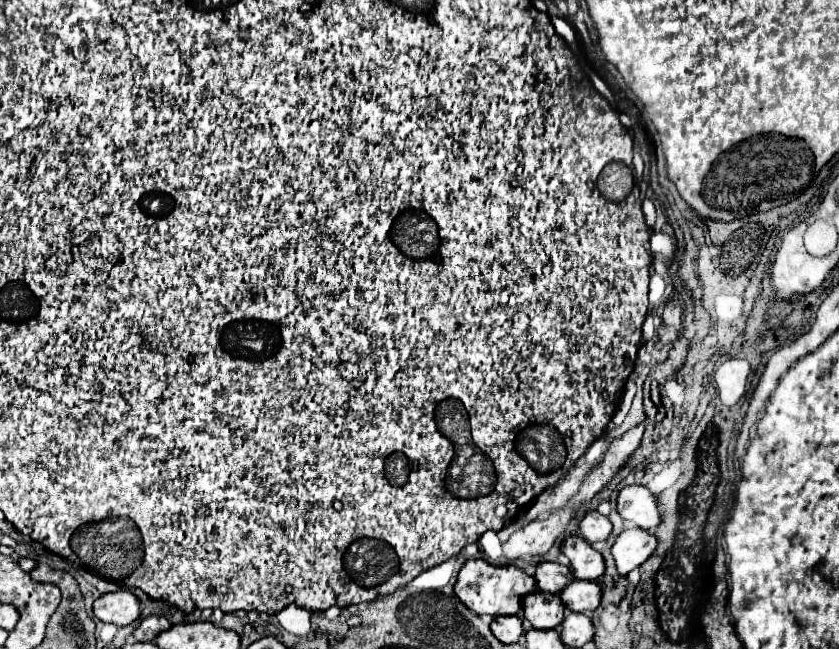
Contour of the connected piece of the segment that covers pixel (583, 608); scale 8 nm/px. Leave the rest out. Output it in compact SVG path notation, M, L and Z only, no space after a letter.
M572 581L560 591L560 599L566 609L574 613L586 613L600 605L602 591L594 581Z

